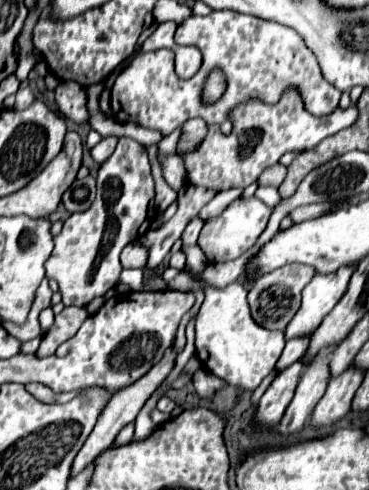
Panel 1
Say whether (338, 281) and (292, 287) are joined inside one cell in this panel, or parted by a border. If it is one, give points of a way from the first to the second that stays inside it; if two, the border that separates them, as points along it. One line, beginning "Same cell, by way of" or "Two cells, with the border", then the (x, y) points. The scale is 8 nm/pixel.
Two cells, with the border (284, 332), (301, 307), (301, 294), (304, 287), (310, 283), (317, 272)

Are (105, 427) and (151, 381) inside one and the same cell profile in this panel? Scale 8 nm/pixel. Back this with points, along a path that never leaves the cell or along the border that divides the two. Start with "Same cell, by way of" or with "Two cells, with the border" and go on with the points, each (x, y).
Same cell, by way of (116, 412)

